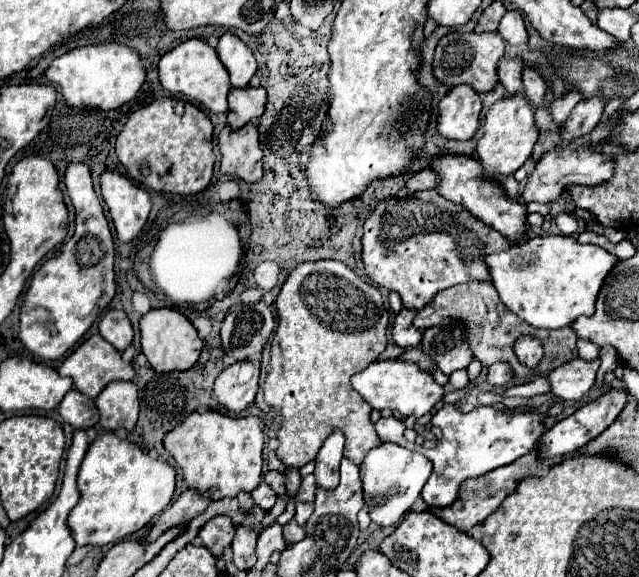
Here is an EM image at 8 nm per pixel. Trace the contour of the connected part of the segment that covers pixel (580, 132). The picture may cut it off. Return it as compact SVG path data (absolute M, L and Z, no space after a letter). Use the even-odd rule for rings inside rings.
M589 98L589 102L581 100L573 108L569 120L563 126L563 140L565 142L571 142L575 138L581 138L585 134L591 134L591 130L601 120L601 114L605 110L605 104L607 104L605 98Z

